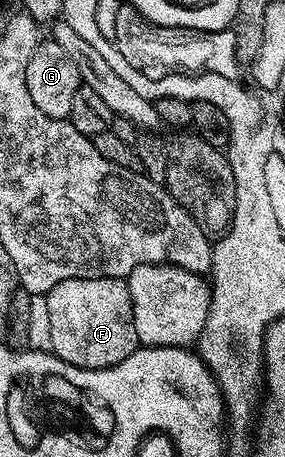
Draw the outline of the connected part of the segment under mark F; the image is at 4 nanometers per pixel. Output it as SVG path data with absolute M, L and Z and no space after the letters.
M123 277L66 279L46 294L50 311L51 352L83 369L109 369L126 359L140 345L134 331L134 311Z

